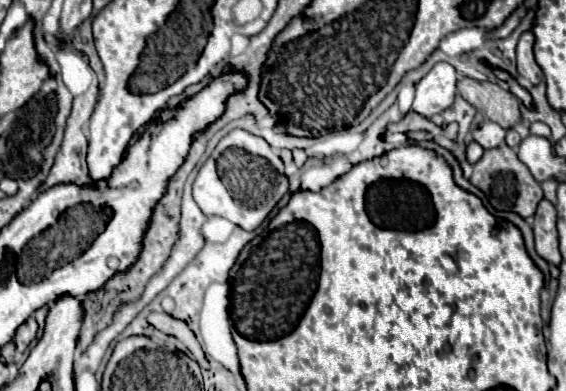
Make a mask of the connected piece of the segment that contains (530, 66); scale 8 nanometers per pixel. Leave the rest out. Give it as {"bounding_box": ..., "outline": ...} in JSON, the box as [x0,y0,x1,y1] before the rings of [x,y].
{"bounding_box":[517,32,543,84],"outline":[[[533,32],[521,34],[519,44],[517,44],[517,70],[519,70],[519,76],[529,78],[533,84],[539,84],[543,80],[543,72],[541,72],[539,64],[535,62],[533,42],[535,42]]]}

